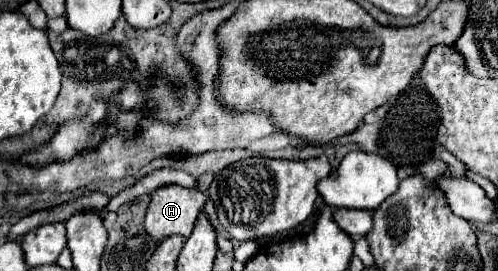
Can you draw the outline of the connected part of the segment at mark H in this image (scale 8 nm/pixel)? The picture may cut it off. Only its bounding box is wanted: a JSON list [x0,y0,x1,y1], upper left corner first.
[146,184,206,242]

